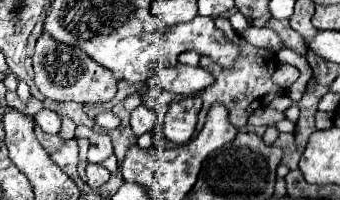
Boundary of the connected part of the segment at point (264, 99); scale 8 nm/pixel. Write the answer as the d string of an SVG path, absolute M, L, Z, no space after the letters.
M229 30L227 34L229 34L229 40L231 40L231 42L237 42L237 44L239 44L241 52L239 52L239 56L235 58L235 66L233 66L233 68L223 68L223 66L211 62L207 56L201 56L201 66L205 64L207 70L215 70L215 84L213 84L209 90L203 90L203 92L201 92L203 108L201 108L199 114L203 116L203 120L207 120L209 108L219 102L219 104L227 106L227 110L229 110L229 122L239 130L239 128L243 128L243 126L247 124L247 118L249 118L249 114L251 114L253 110L263 108L263 106L267 106L273 98L281 96L281 94L283 94L283 88L275 86L273 80L271 80L271 74L275 72L277 62L275 62L275 56L273 56L269 50L255 48L255 46L251 46L249 42L245 42L243 38L241 38L241 40L235 40L233 34L231 34L231 30Z

